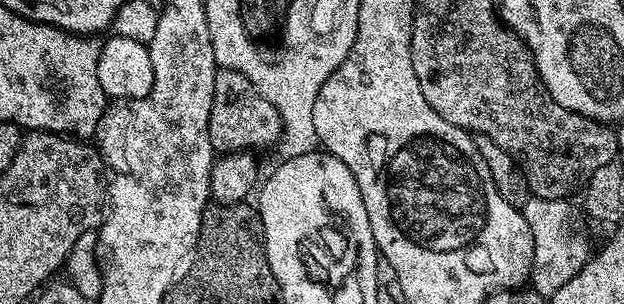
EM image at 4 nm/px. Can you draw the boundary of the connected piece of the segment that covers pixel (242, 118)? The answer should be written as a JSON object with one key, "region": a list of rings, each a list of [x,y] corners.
{"region":[[[221,66],[214,77],[214,101],[210,105],[208,136],[213,152],[260,153],[263,147],[275,148],[280,142],[282,121],[274,105],[270,105],[262,93],[245,75],[243,70]]]}

